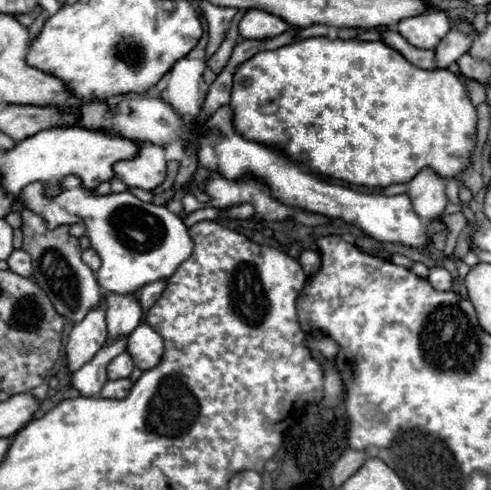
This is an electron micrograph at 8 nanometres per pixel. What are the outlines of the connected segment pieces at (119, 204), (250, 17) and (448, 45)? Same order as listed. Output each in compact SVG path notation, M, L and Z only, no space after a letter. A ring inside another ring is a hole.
M72 175L62 181L62 187L64 191L60 195L44 197L44 187L40 183L32 183L18 199L26 205L26 209L42 215L50 229L78 221L86 225L90 243L102 259L102 267L98 269L96 277L104 291L128 295L148 283L154 283L156 279L168 279L192 253L194 243L186 225L164 205L144 203L130 191L96 195L94 191L84 189L80 179Z
M248 9L238 29L244 39L268 39L284 33L288 29L288 23L262 9Z
M452 27L448 31L448 35L438 43L436 47L436 63L440 69L446 69L448 65L456 63L458 57L462 57L472 45L472 35L458 31L456 27Z

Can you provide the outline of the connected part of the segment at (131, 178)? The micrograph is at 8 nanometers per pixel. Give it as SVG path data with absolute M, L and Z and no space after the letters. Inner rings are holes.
M140 143L138 153L132 159L114 163L114 177L126 183L126 187L152 191L166 179L164 149L152 143Z

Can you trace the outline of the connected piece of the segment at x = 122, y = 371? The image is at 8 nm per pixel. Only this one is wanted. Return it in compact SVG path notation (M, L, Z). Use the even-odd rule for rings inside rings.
M120 353L118 357L114 357L110 363L108 363L108 379L122 379L122 377L128 377L134 369L134 363L132 363L132 357L128 353Z

